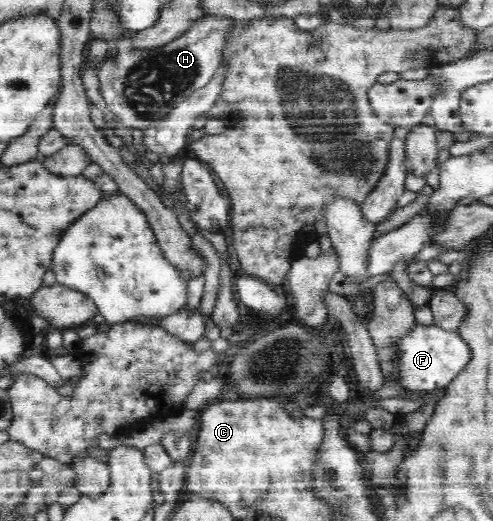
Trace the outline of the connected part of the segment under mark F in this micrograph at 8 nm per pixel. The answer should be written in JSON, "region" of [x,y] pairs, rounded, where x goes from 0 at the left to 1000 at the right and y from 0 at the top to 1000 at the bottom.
{"region":[[[882,620],[874,626],[844,624],[836,643],[811,651],[811,704],[807,720],[832,750],[876,750],[905,743],[945,708],[955,689],[953,664],[925,635],[901,633]]]}

